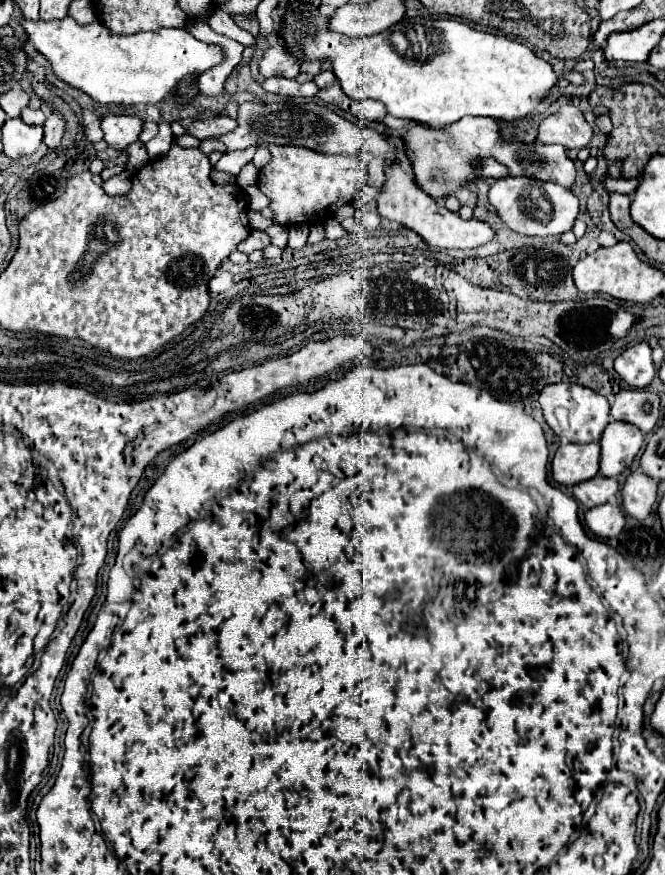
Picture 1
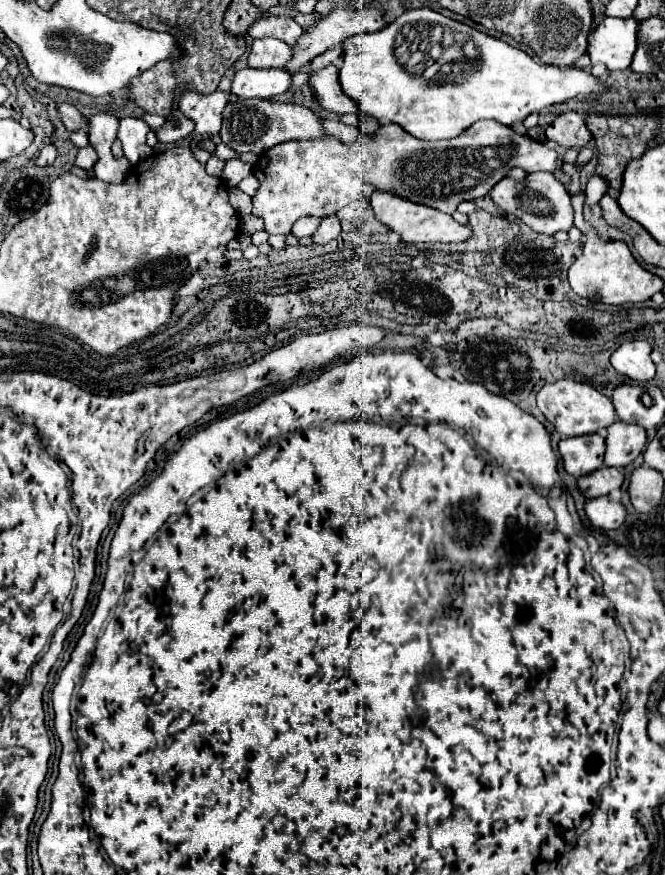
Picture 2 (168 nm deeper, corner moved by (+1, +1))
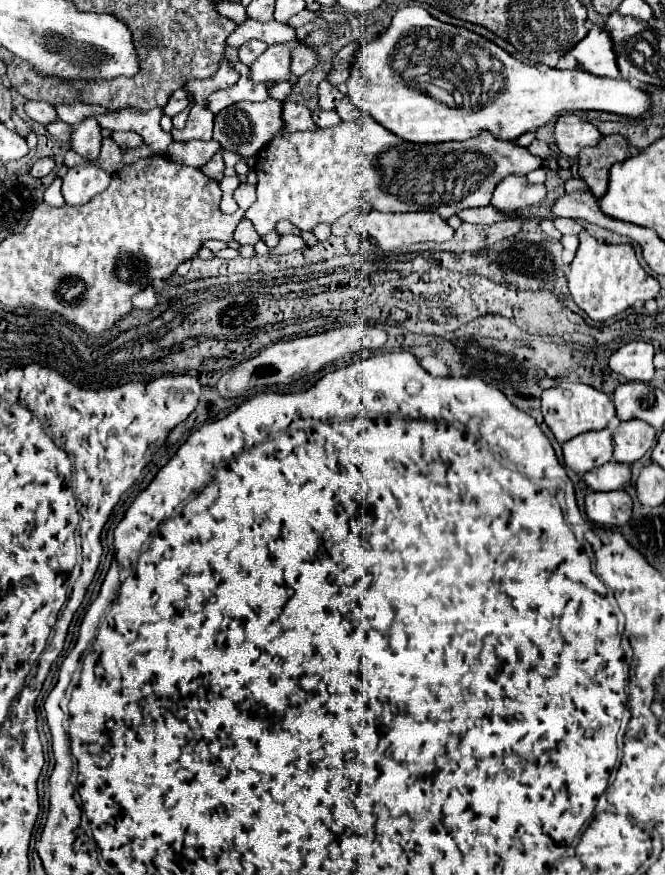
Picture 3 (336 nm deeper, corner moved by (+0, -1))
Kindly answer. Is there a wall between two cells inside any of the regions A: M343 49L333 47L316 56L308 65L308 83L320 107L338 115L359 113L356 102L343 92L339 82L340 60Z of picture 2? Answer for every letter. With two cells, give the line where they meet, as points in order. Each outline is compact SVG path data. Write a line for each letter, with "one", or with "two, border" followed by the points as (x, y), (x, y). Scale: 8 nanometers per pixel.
A: two, border (337, 64), (333, 62), (309, 72)

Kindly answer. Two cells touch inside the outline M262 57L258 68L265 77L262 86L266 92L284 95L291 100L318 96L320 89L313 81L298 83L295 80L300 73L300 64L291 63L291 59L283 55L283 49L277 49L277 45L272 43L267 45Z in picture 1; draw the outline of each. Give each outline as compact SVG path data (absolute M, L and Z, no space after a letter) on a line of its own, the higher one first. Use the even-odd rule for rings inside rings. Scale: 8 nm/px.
M274 43L267 45L262 57L258 68L265 78L286 77L293 79L300 73L300 64L291 63L291 59L287 59L287 55L283 55L283 49L277 49L277 45Z
M286 77L265 78L262 86L266 92L281 96L284 95L291 100L295 100L298 97L316 97L318 96L320 90L313 81L298 83L295 78L288 79Z

